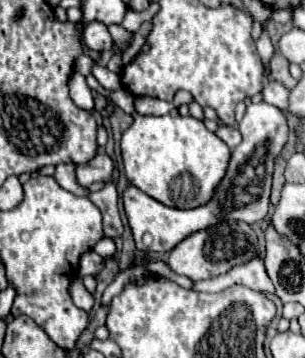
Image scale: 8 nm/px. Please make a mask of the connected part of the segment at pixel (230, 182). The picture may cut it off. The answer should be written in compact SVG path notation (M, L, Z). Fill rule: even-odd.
M265 101L247 103L247 111L239 123L239 131L243 135L243 141L233 149L227 175L207 205L183 211L183 209L167 207L167 205L155 201L153 197L143 193L135 185L129 185L123 191L125 215L127 215L127 221L129 221L129 227L133 231L139 251L145 251L145 253L171 251L179 241L183 241L191 233L217 225L219 221L225 221L225 219L227 221L245 221L249 225L253 225L267 217L273 161L281 153L281 149L285 147L287 137L289 137L287 117L281 109L277 109Z

